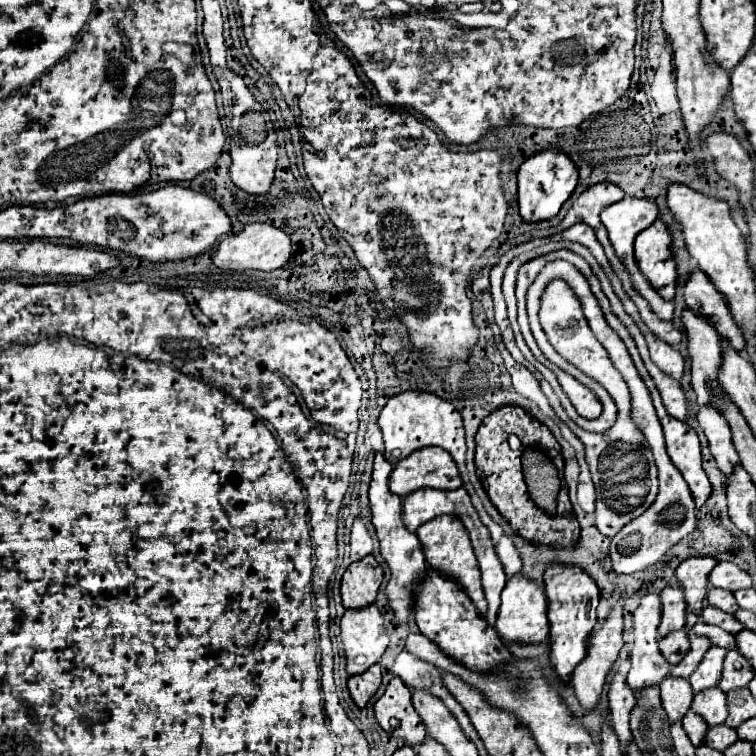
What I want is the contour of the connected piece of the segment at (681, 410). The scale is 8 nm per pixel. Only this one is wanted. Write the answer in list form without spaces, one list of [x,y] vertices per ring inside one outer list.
[[[659,373],[659,385],[657,385],[661,399],[669,411],[669,415],[673,415],[675,419],[685,421],[687,417],[687,401],[685,401],[685,393],[681,389],[681,383],[675,381],[673,377],[667,377],[665,373]]]

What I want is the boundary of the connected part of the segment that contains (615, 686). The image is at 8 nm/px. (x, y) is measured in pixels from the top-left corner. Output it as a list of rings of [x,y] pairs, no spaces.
[[[617,673],[609,687],[609,711],[611,711],[613,729],[621,741],[621,749],[625,749],[633,741],[631,729],[629,729],[629,715],[633,705],[635,705],[635,695],[631,693],[631,687],[627,685],[625,677]]]

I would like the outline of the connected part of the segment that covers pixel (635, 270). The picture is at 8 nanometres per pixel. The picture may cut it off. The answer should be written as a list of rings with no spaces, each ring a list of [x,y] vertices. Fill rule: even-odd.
[[[625,195],[621,201],[617,201],[617,203],[609,205],[609,207],[605,207],[605,209],[601,211],[601,221],[603,221],[603,225],[605,225],[607,231],[609,231],[609,239],[611,239],[613,247],[615,247],[617,255],[623,259],[627,271],[631,273],[631,279],[633,279],[635,289],[649,301],[649,305],[651,305],[651,309],[653,309],[655,315],[659,315],[661,319],[669,321],[669,319],[673,317],[673,301],[659,301],[659,297],[655,297],[655,295],[657,295],[655,289],[651,289],[651,285],[647,285],[647,279],[639,273],[639,265],[637,265],[635,255],[633,255],[633,243],[635,243],[635,237],[637,237],[643,229],[647,229],[647,227],[657,219],[657,215],[659,215],[659,209],[657,209],[657,203],[655,203],[655,201]]]

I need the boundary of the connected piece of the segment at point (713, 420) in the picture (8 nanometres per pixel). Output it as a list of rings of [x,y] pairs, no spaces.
[[[711,405],[701,407],[701,411],[697,415],[697,421],[699,421],[701,429],[705,431],[705,435],[709,439],[711,453],[713,453],[713,457],[717,461],[717,467],[725,475],[725,483],[727,483],[727,477],[731,477],[735,465],[739,465],[739,455],[737,455],[737,451],[735,451],[735,447],[731,443],[729,423]]]

